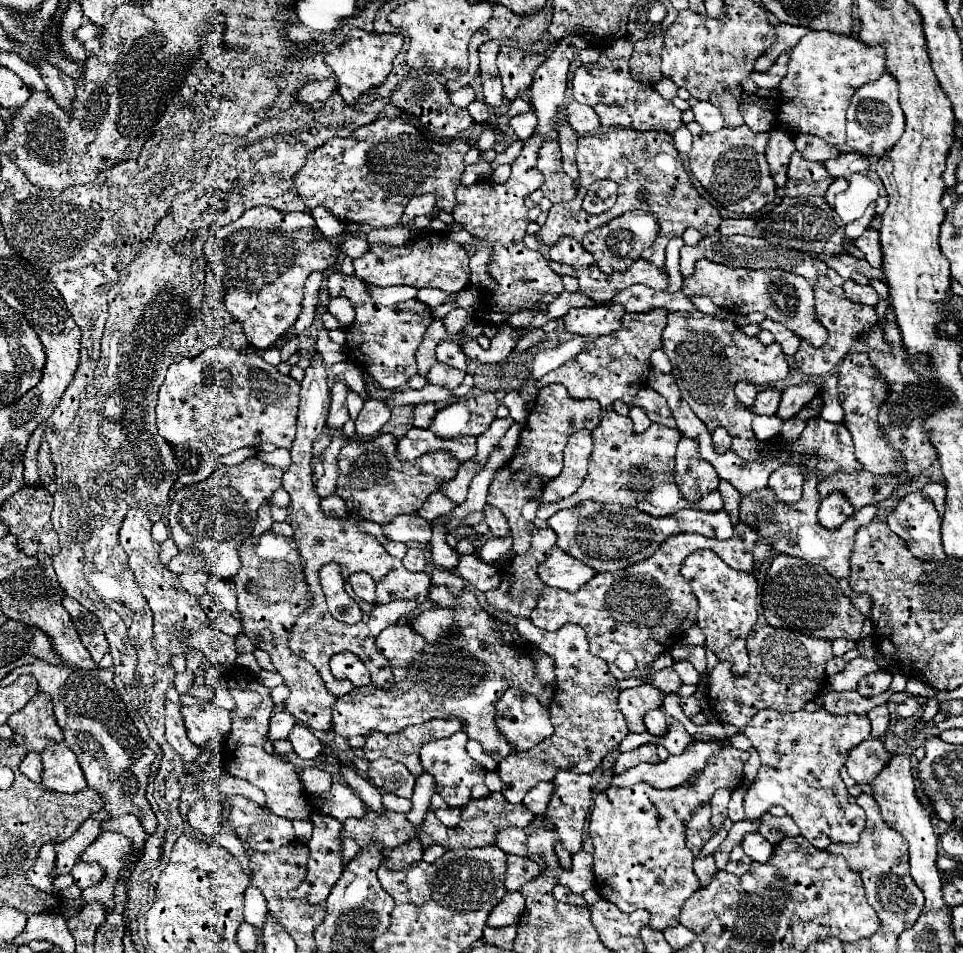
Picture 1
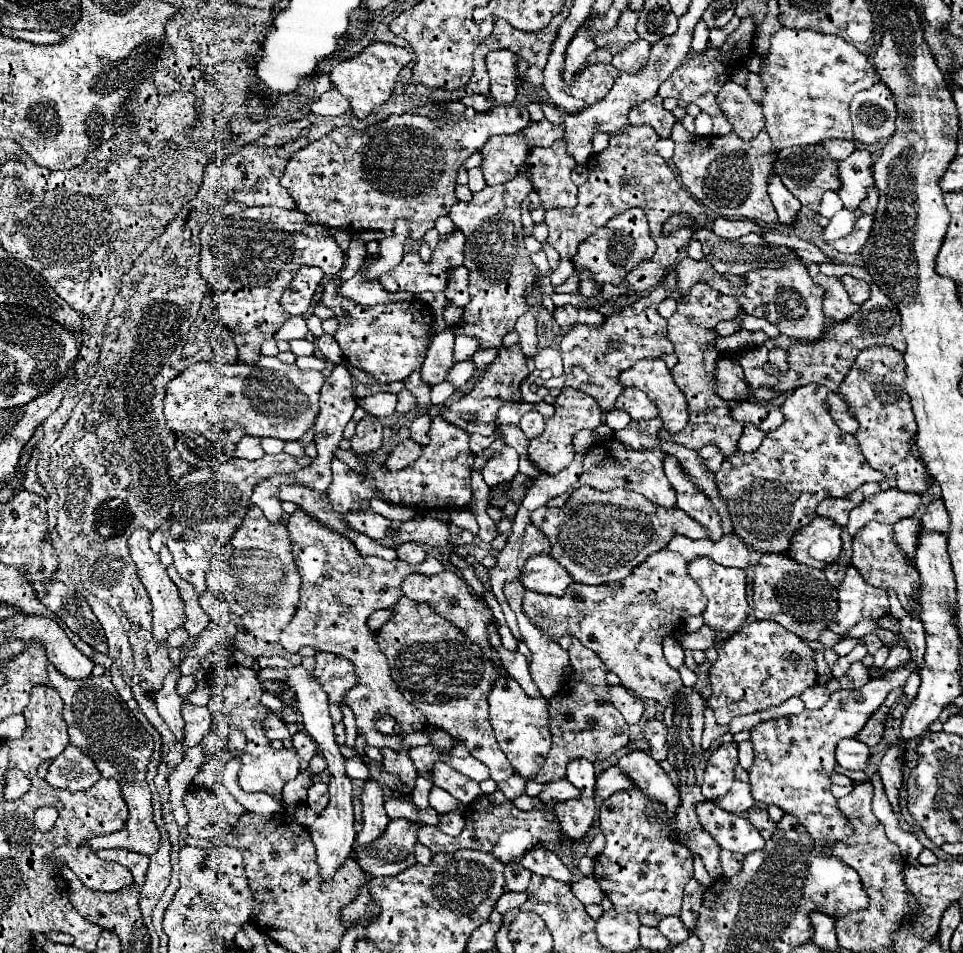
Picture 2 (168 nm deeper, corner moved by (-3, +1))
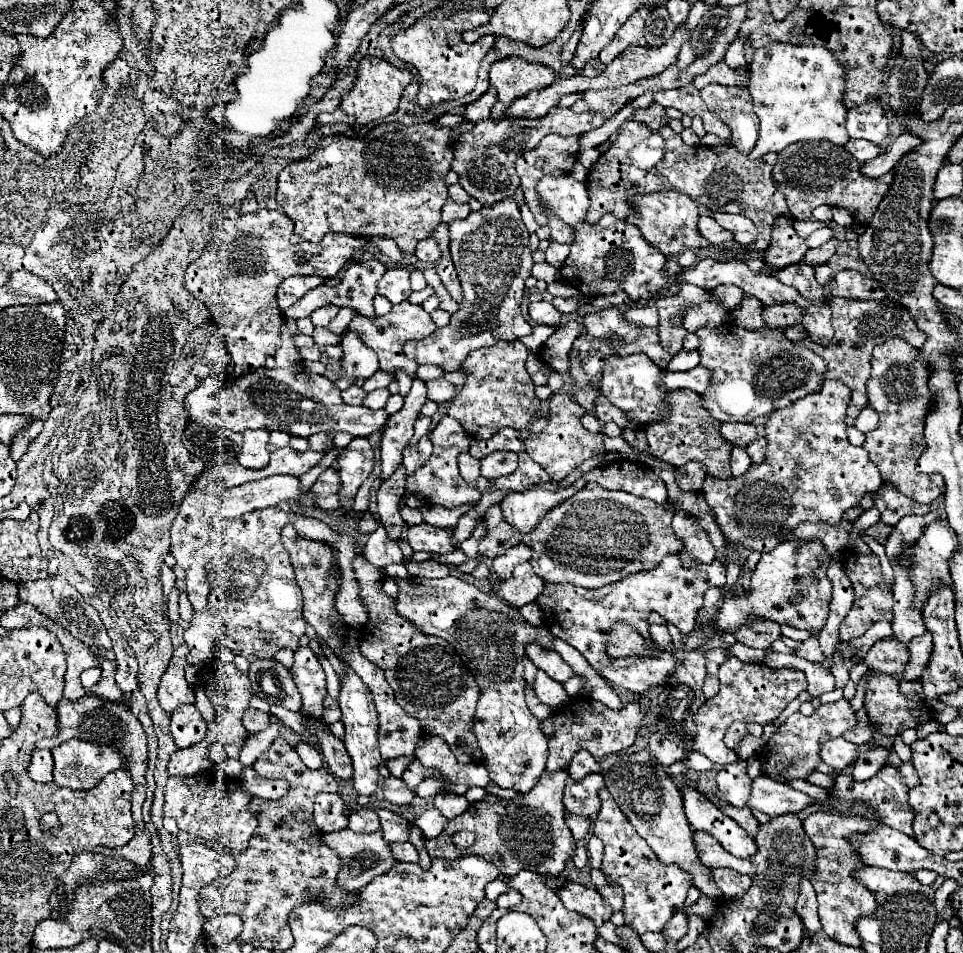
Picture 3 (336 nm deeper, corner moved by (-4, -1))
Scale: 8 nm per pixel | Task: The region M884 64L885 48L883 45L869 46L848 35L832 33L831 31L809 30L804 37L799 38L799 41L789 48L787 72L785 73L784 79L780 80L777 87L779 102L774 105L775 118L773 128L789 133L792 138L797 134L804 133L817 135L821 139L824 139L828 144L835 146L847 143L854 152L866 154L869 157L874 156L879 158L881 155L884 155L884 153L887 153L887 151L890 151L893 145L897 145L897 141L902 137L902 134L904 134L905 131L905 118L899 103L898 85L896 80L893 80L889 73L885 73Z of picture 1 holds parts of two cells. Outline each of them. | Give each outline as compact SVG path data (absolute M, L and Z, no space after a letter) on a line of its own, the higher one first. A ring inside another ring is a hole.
M809 30L809 32L804 35L804 37L799 38L799 41L797 41L794 46L791 46L791 48L789 48L787 72L785 73L784 79L780 80L777 87L779 92L779 102L774 105L775 118L773 128L777 128L780 129L780 131L785 131L785 133L789 133L792 138L794 138L797 134L804 133L809 135L817 135L831 145L839 146L846 144L847 110L850 104L851 97L854 96L856 90L862 87L862 85L879 79L879 77L881 77L885 72L884 64L885 48L883 47L883 45L869 46L865 45L864 42L859 41L858 39L855 39L854 37L848 35L832 33L831 31Z
M885 73L870 83L862 85L851 97L847 110L847 141L854 152L879 158L897 145L905 131L904 113L899 103L899 89L896 80Z

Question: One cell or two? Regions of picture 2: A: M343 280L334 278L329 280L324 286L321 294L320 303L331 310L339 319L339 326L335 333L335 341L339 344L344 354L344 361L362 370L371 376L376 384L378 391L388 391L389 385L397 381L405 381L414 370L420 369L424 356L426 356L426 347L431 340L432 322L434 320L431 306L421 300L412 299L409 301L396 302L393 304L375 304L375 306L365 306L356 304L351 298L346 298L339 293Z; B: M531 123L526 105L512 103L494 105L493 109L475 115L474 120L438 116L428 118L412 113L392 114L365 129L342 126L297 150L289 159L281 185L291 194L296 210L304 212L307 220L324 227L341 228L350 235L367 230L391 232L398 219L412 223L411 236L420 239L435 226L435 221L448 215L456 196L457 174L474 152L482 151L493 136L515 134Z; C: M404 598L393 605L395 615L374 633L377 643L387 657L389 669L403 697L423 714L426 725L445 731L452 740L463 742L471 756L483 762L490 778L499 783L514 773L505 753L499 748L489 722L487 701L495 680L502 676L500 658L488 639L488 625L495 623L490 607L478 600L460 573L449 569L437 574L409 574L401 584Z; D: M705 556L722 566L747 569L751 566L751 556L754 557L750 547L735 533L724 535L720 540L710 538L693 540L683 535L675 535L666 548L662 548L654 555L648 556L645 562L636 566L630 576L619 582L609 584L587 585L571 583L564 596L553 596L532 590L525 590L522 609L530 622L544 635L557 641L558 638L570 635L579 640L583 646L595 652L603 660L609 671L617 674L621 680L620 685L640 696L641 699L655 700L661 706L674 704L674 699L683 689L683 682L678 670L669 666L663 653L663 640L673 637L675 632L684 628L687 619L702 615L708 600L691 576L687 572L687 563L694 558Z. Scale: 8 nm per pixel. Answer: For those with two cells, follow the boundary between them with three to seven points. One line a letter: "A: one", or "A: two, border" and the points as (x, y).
A: one
B: one
C: two, border (404, 597), (427, 602), (439, 614), (452, 621), (499, 665)
D: one

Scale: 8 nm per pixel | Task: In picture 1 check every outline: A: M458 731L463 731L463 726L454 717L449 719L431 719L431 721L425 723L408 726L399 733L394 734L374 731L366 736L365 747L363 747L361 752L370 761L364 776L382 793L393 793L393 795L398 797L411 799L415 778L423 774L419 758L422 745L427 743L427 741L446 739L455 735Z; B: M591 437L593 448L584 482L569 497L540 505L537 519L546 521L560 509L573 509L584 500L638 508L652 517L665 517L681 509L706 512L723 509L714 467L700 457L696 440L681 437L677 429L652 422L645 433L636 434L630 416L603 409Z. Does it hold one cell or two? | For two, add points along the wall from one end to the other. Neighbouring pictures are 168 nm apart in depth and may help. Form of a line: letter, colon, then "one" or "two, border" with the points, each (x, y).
A: two, border (370, 761), (378, 757), (389, 757), (400, 762), (415, 777)
B: two, border (681, 437), (675, 448), (673, 472), (679, 491), (686, 499), (697, 501), (717, 490)

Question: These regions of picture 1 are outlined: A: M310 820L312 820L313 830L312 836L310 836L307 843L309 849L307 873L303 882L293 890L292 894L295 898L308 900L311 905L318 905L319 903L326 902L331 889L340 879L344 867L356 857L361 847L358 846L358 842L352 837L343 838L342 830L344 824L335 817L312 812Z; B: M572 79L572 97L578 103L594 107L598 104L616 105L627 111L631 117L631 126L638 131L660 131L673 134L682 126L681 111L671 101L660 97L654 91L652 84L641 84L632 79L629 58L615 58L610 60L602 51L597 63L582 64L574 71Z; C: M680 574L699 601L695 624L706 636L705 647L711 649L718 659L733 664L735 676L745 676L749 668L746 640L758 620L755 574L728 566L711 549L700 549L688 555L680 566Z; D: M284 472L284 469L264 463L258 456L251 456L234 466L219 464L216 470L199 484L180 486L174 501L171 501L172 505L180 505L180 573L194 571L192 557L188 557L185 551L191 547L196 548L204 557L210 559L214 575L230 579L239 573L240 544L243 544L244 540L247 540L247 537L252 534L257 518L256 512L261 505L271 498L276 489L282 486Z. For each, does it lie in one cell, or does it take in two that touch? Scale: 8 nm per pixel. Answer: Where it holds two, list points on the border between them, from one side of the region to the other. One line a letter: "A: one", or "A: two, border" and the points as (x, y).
A: two, border (343, 838), (341, 862), (344, 866)
B: one
C: one
D: one

